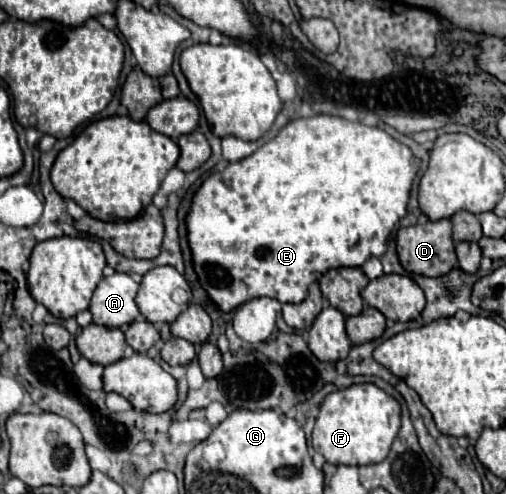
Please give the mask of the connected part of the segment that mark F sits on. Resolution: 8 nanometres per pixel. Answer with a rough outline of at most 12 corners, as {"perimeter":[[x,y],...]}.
{"perimeter":[[373,383],[323,399],[311,445],[327,463],[387,457],[401,407]]}

